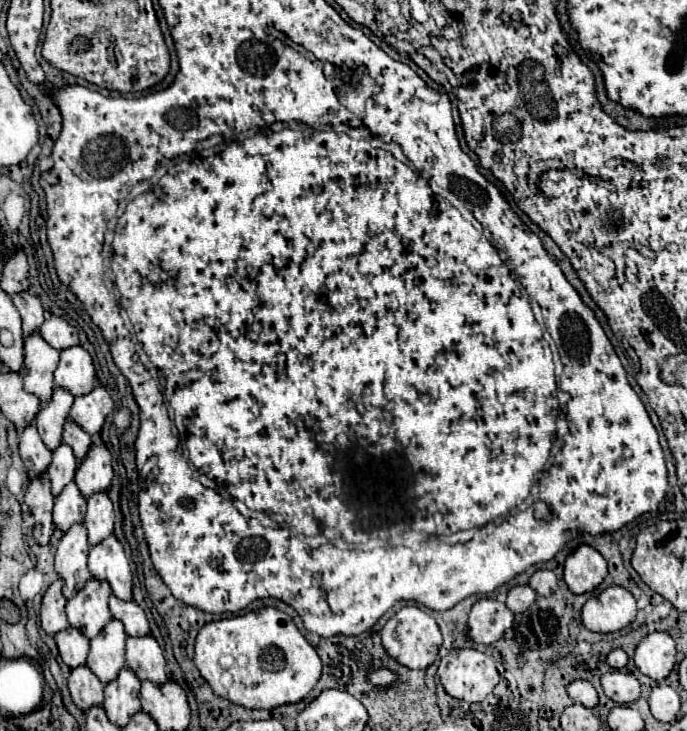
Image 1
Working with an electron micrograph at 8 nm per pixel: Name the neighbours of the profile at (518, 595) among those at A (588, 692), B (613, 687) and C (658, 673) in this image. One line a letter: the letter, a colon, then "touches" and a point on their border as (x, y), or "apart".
A: apart
B: apart
C: apart

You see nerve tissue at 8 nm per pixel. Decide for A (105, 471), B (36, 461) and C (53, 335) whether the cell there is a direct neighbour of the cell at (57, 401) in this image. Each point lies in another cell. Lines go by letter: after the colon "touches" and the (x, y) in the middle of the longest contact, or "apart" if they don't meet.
A: apart
B: touches (40, 438)
C: apart

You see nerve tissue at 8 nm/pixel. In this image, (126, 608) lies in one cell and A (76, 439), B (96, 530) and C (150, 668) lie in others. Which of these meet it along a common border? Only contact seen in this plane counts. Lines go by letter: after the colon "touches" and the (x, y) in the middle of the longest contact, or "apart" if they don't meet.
A: apart
B: apart
C: touches (138, 636)

